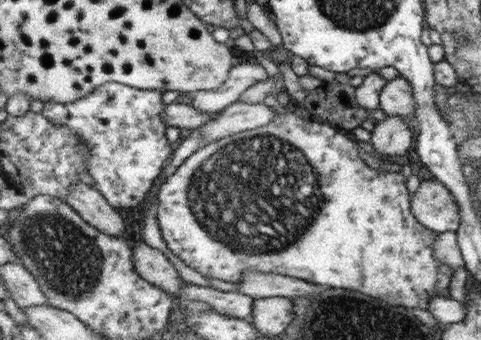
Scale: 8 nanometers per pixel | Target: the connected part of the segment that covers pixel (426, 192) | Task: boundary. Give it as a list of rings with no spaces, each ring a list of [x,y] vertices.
[[[422,180],[412,197],[412,213],[421,226],[433,233],[456,232],[460,227],[459,207],[449,198],[448,188],[437,181]]]

